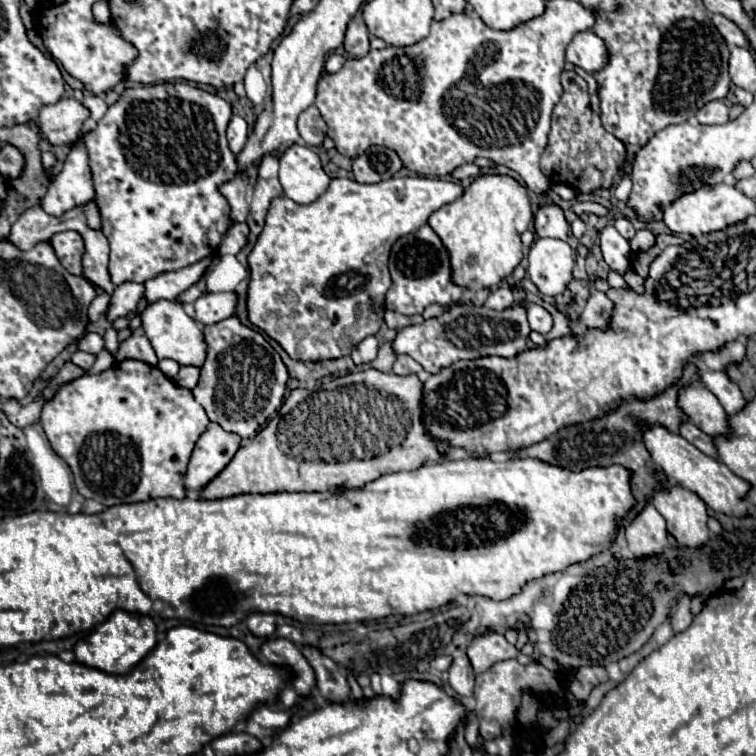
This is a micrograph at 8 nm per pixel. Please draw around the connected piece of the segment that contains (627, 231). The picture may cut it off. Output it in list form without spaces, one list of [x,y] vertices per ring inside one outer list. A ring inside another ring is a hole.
[[[618,215],[618,217],[614,219],[614,227],[620,231],[620,235],[622,235],[624,239],[632,239],[632,237],[636,235],[634,225],[632,225],[626,217],[622,217],[622,215]]]

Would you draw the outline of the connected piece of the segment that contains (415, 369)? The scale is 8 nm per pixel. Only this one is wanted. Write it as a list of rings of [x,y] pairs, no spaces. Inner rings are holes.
[[[398,355],[396,363],[394,363],[394,373],[396,375],[422,375],[422,365],[418,365],[412,357],[406,355]]]

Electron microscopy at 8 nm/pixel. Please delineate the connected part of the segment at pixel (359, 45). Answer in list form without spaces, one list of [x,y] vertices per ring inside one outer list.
[[[360,11],[348,23],[346,37],[344,37],[344,51],[348,57],[366,57],[366,53],[370,51],[368,29]]]

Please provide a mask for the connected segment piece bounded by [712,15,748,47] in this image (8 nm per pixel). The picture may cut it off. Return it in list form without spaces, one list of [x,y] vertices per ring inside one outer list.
[[[712,15],[712,23],[716,25],[716,29],[720,31],[720,35],[724,37],[724,41],[728,45],[736,45],[736,47],[748,47],[748,39],[744,37],[744,33],[740,31],[740,27],[736,23],[732,23],[730,19],[722,17],[722,15]]]

